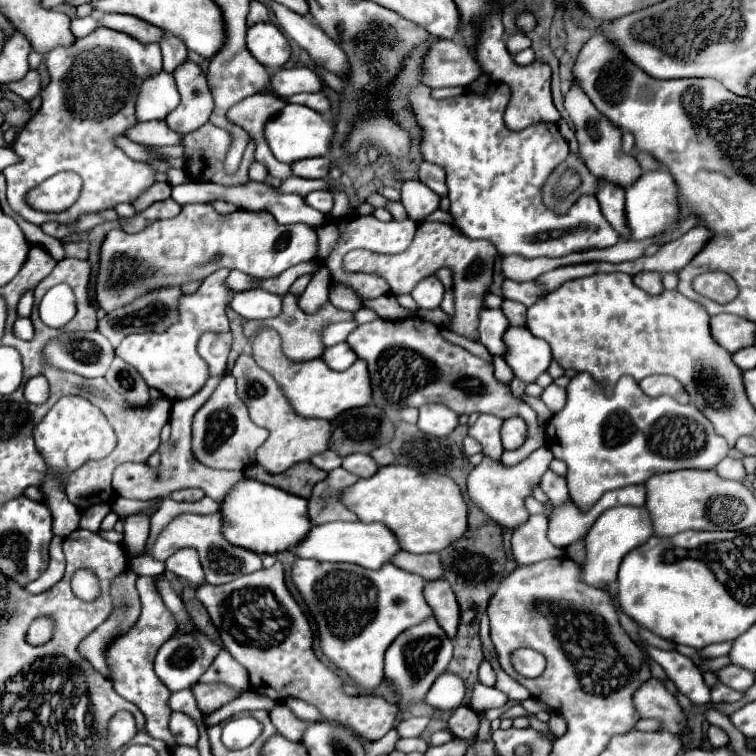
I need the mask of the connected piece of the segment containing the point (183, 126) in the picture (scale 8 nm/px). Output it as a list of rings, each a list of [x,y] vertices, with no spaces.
[[[186,59],[182,65],[178,65],[172,75],[178,85],[180,105],[166,117],[166,123],[172,131],[184,135],[210,119],[212,95],[200,65],[192,59]]]

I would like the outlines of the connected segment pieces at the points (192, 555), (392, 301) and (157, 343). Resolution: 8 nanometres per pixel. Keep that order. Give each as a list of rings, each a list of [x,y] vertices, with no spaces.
[[[178,549],[164,563],[166,563],[166,571],[198,585],[204,583],[204,573],[202,573],[202,565],[200,565],[196,549]]]
[[[392,293],[382,295],[378,299],[370,299],[364,303],[364,307],[374,309],[382,319],[404,319],[406,317],[406,309],[402,309],[396,301],[396,297]]]
[[[218,269],[216,273],[208,275],[200,289],[190,295],[182,295],[178,299],[178,313],[180,321],[172,325],[172,329],[164,333],[138,333],[128,335],[120,347],[116,349],[116,355],[124,359],[128,365],[138,369],[138,373],[144,377],[144,381],[158,389],[168,399],[186,399],[202,389],[208,375],[208,365],[198,355],[198,341],[204,333],[228,333],[228,317],[226,317],[226,305],[230,291],[224,287],[228,271]]]

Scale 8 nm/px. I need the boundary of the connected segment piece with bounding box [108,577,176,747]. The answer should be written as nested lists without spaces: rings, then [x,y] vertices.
[[[140,577],[136,587],[138,587],[138,593],[140,593],[140,599],[142,599],[142,615],[140,615],[138,625],[134,625],[134,629],[130,629],[124,637],[118,637],[112,643],[112,647],[108,649],[108,665],[112,669],[110,681],[114,683],[114,689],[120,697],[134,703],[144,713],[146,731],[152,737],[162,739],[172,747],[174,739],[168,731],[172,711],[166,705],[170,693],[168,693],[168,689],[164,689],[162,681],[154,673],[154,655],[172,637],[176,627],[172,625],[172,615],[168,613],[164,601],[162,601],[162,595],[158,593],[156,577]]]

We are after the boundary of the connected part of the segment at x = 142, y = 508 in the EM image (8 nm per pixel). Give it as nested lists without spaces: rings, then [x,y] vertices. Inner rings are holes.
[[[117,497],[113,501],[111,509],[120,517],[136,512],[147,512],[155,503],[156,499],[157,498],[148,501],[141,501]]]

